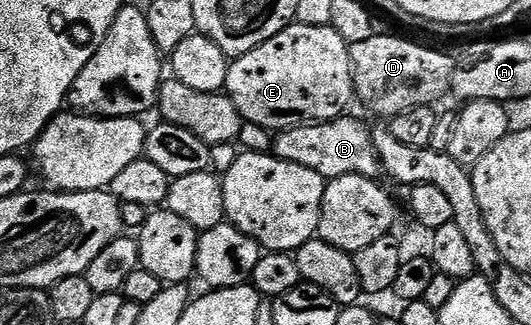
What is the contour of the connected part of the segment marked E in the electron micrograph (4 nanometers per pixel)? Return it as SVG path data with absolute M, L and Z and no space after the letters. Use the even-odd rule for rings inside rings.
M288 24L275 38L255 46L247 54L236 57L230 63L224 91L237 107L242 121L258 124L261 128L284 130L301 124L322 124L346 115L349 99L355 96L353 87L353 63L350 45L330 25Z

